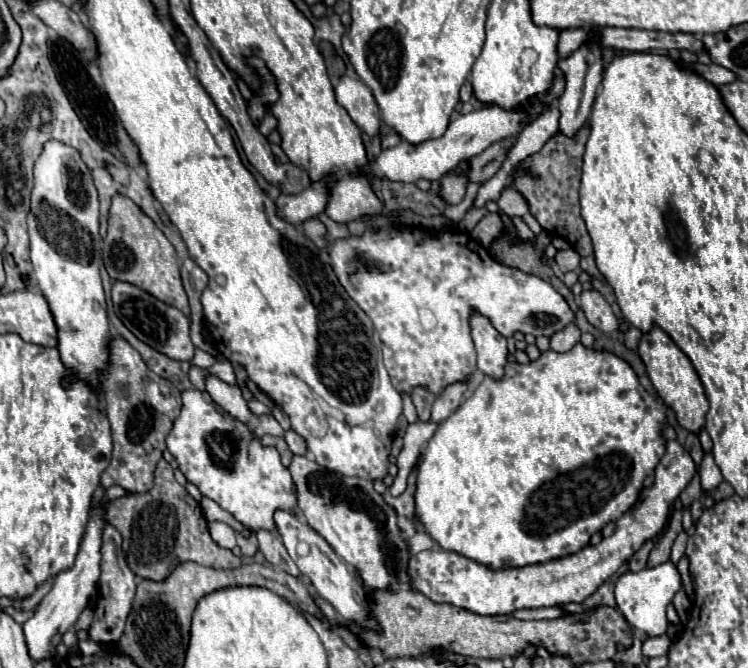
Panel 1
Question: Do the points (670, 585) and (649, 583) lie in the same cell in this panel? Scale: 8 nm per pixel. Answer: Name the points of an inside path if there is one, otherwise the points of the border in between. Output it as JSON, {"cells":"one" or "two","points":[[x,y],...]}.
{"cells":"one","points":[[662,583]]}

